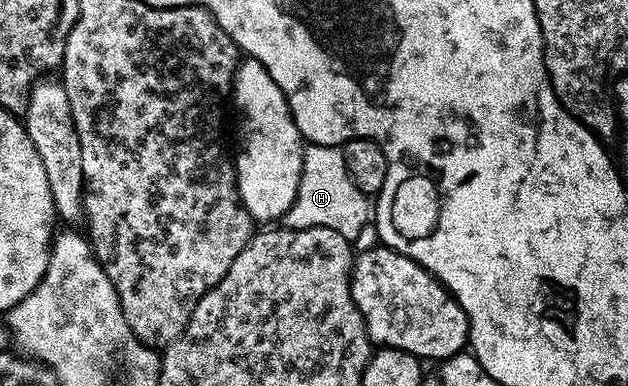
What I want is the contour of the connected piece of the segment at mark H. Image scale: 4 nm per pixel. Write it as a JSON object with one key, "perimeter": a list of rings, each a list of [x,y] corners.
{"perimeter":[[[318,143],[306,146],[297,196],[291,209],[287,209],[283,223],[296,231],[312,227],[335,229],[335,233],[343,233],[343,237],[350,241],[356,241],[359,233],[370,226],[370,196],[355,187],[355,181],[348,175],[340,146],[328,147]]]}

